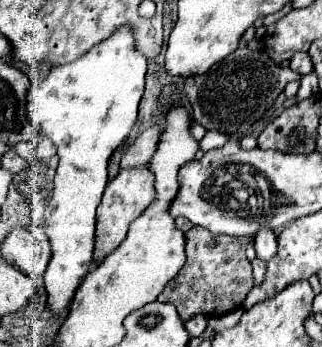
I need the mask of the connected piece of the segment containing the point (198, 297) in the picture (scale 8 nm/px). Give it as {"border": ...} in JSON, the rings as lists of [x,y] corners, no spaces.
{"border":[[[191,227],[185,233],[187,239],[187,261],[181,271],[167,283],[165,291],[157,297],[157,301],[173,303],[181,315],[181,319],[191,319],[193,315],[205,317],[221,317],[239,309],[253,287],[253,271],[251,263],[245,257],[247,245],[253,237],[231,237],[231,235],[211,235],[203,227]]]}

